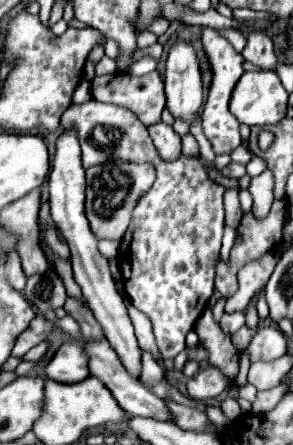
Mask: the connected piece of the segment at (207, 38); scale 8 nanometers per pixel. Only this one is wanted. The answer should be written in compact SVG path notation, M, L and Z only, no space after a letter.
M202 27L200 29L200 41L202 41L202 47L204 47L204 53L208 57L208 63L210 63L210 71L212 71L212 85L210 85L210 91L208 91L208 99L206 99L206 105L204 105L204 111L202 111L202 131L204 135L208 137L208 141L212 143L216 155L222 155L222 153L232 153L238 145L242 145L242 137L240 137L240 131L238 131L238 121L236 117L228 111L228 101L230 101L230 95L232 95L232 89L234 85L238 83L238 79L242 77L244 73L244 63L246 59L234 51L234 47L228 43L226 37L222 37L218 31L214 29L206 29Z

